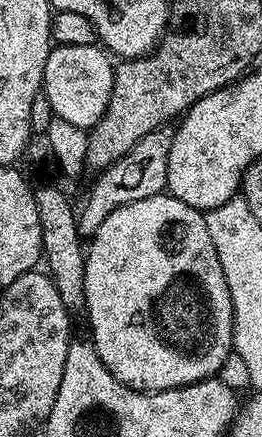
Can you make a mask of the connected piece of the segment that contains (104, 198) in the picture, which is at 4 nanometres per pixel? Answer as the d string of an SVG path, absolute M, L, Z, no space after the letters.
M161 128L147 133L141 140L138 140L138 143L134 144L126 156L120 157L95 177L97 179L90 194L85 200L83 208L80 208L77 213L76 227L83 239L91 239L102 226L102 221L106 220L111 212L128 203L134 203L136 200L146 199L165 191L171 143L171 133L165 129Z

